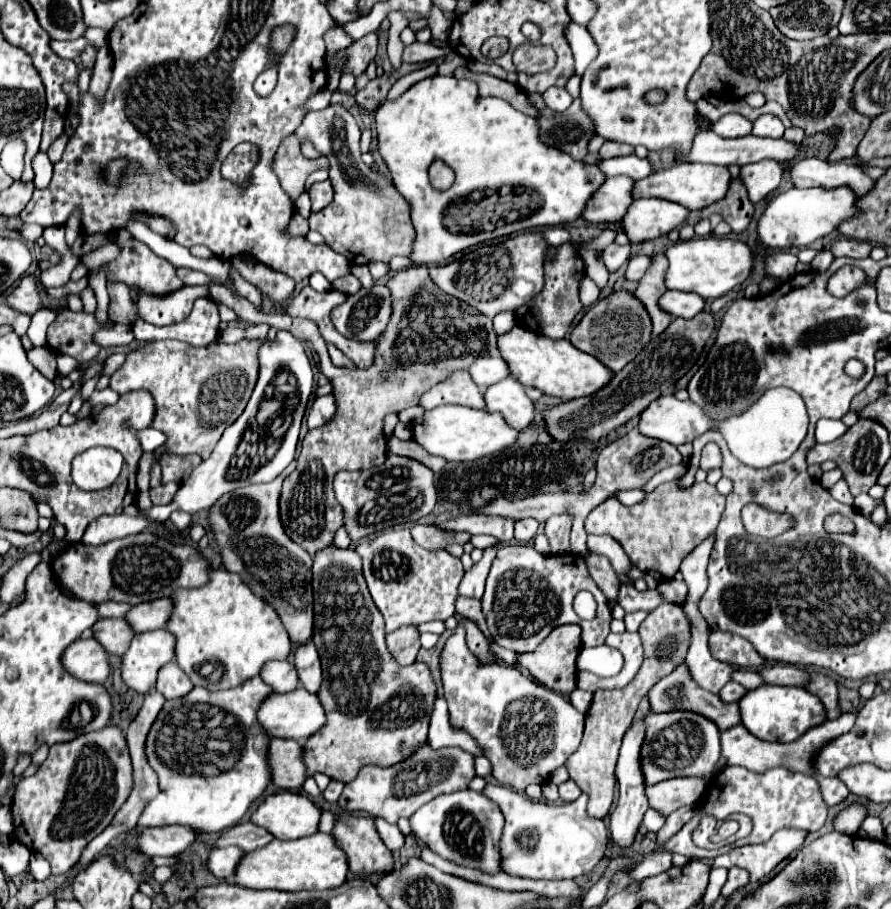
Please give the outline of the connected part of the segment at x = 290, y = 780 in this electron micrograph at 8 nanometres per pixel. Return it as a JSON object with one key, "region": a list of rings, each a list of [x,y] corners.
{"region":[[[271,739],[269,743],[269,771],[273,785],[287,791],[301,789],[305,781],[303,747],[293,739]]]}

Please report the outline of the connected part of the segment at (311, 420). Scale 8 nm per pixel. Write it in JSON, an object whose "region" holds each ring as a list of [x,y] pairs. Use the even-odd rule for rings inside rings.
{"region":[[[325,395],[325,397],[317,397],[309,409],[309,415],[307,415],[307,425],[309,429],[315,429],[315,427],[321,427],[325,423],[329,423],[335,415],[335,399],[333,395]]]}

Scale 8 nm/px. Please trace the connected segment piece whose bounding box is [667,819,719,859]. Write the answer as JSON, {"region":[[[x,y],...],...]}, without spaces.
{"region":[[[691,819],[681,829],[681,833],[677,833],[675,837],[671,837],[667,841],[667,849],[675,851],[675,853],[681,853],[681,855],[693,855],[697,859],[703,859],[703,857],[715,859],[719,855],[719,849],[717,851],[707,851],[707,849],[699,849],[695,843],[691,843],[691,833],[697,829],[697,823],[699,823],[699,819]]]}

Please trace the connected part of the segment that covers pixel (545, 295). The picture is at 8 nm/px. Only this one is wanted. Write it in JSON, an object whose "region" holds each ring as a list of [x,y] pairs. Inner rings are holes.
{"region":[[[563,243],[557,247],[555,257],[545,259],[545,287],[539,295],[535,295],[527,305],[515,311],[517,323],[551,339],[563,339],[575,319],[575,315],[583,309],[579,301],[579,283],[585,275],[585,265],[579,253],[571,243]]]}

